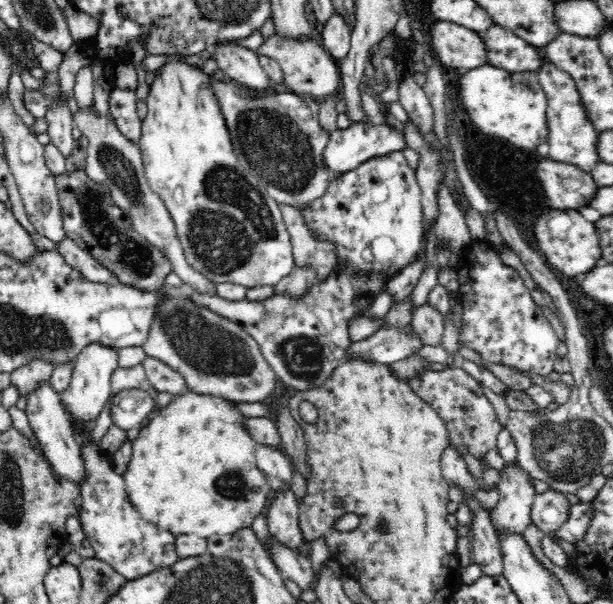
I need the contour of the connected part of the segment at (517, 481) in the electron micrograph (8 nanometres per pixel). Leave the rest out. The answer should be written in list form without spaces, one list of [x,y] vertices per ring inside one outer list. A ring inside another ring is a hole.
[[[514,462],[505,464],[496,484],[498,503],[488,506],[490,524],[500,534],[522,536],[531,524],[530,511],[536,491],[530,484],[530,475]]]

